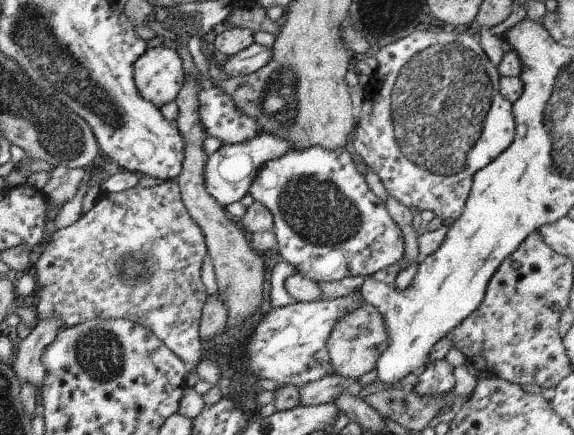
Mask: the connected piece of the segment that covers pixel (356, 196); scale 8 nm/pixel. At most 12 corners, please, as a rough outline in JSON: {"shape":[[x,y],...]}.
{"shape":[[346,148],[288,150],[248,188],[284,261],[372,276],[402,231]]}

